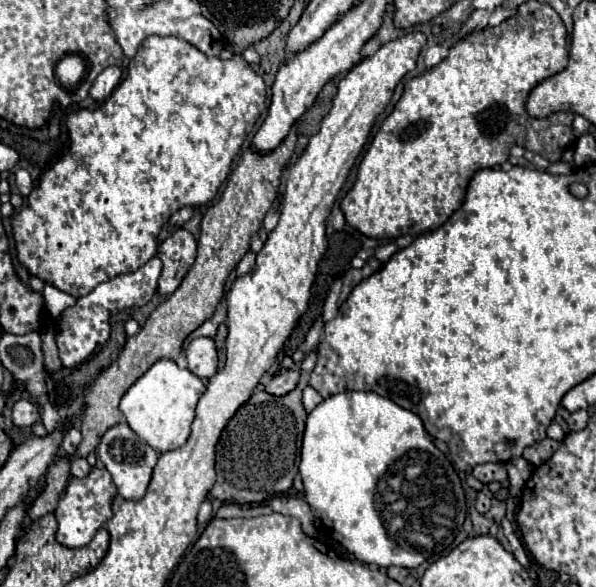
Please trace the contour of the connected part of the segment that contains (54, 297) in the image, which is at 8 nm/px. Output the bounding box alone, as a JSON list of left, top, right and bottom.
[44,283,76,317]

